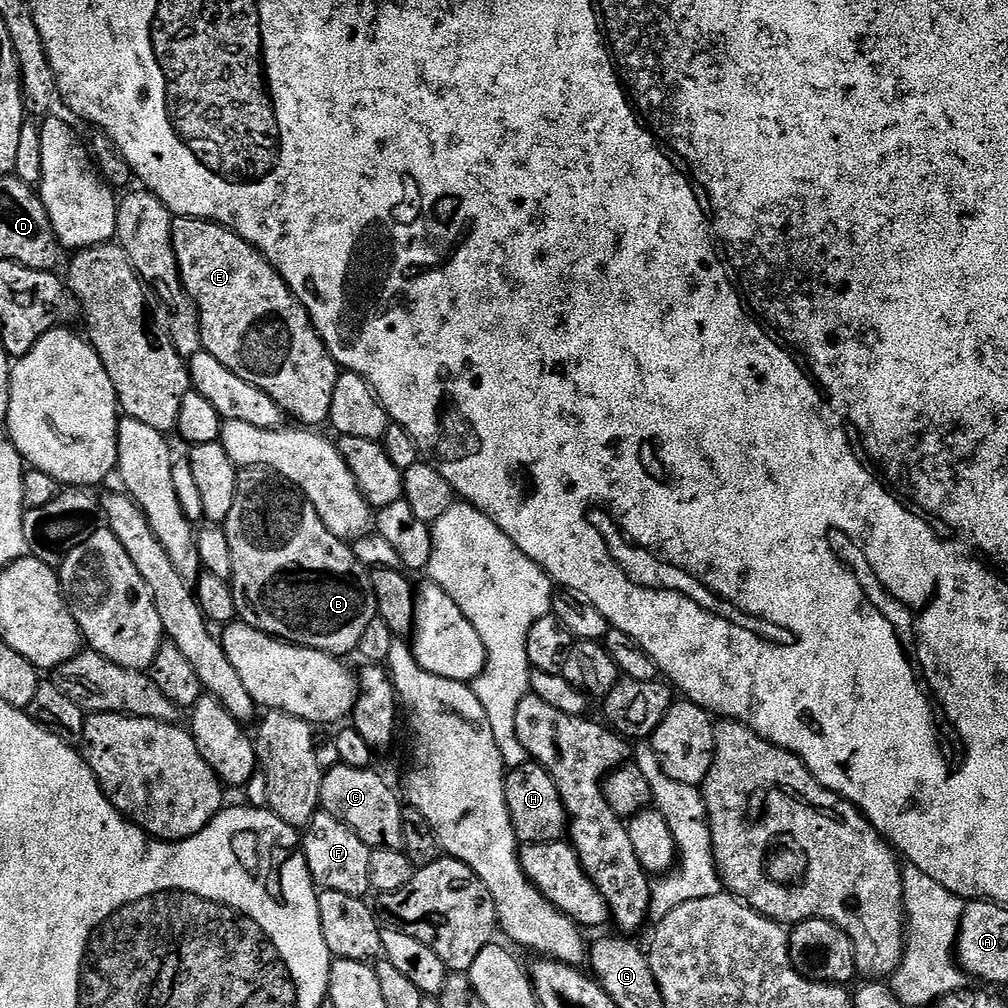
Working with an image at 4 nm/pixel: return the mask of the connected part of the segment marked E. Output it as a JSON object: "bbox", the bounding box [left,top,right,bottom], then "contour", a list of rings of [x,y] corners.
{"bbox":[172,216,341,426],"contour":[[[193,216],[173,219],[172,245],[184,289],[200,312],[203,351],[214,354],[226,370],[234,370],[234,374],[270,394],[276,405],[291,419],[293,416],[301,420],[296,421],[301,425],[320,426],[316,424],[325,423],[341,369],[329,354],[324,339],[316,333],[308,311],[292,293],[292,287],[280,277],[276,267],[232,229],[223,224],[213,224],[211,220],[195,220]]]}

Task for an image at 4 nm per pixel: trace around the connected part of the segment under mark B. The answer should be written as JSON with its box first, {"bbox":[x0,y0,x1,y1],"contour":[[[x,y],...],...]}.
{"bbox":[222,468,378,658],"contour":[[[241,468],[236,474],[236,493],[234,494],[234,506],[230,506],[230,514],[222,525],[223,532],[228,536],[230,558],[233,562],[230,583],[234,602],[239,619],[257,628],[259,632],[265,632],[268,636],[289,644],[299,644],[301,648],[313,648],[319,652],[328,652],[337,658],[347,657],[347,652],[355,653],[362,642],[362,634],[370,622],[378,619],[376,610],[376,595],[372,585],[372,572],[358,560],[352,552],[352,544],[339,540],[322,522],[322,518],[310,501],[304,499],[303,495],[293,485],[289,484],[279,472],[273,472],[271,468]]]}

